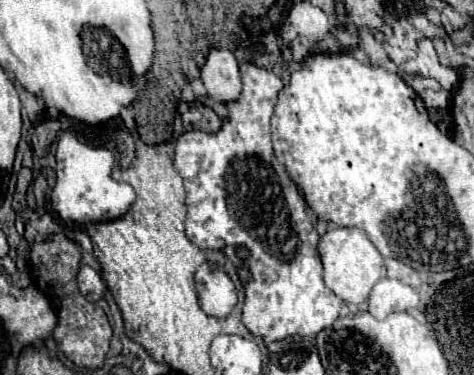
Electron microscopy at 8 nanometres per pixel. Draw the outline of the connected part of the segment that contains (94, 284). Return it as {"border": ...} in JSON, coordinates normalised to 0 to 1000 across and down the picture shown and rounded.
{"border":[[[175,707],[171,717],[167,717],[167,728],[162,728],[162,755],[167,755],[167,776],[175,781],[175,792],[179,797],[188,797],[188,803],[205,803],[205,797],[213,797],[217,792],[217,781],[222,781],[222,755],[217,755],[217,744],[209,739],[209,728],[200,723],[200,717],[192,717],[192,712],[184,712],[184,707]]]}

